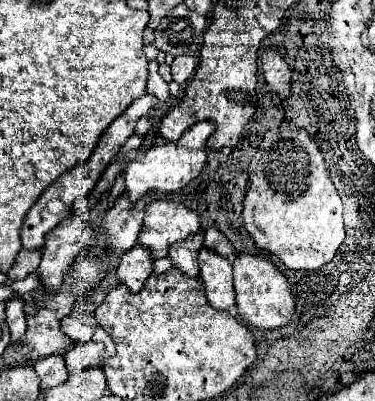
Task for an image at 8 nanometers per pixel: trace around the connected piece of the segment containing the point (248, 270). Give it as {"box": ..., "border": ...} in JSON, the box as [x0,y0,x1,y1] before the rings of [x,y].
{"box":[233,254,295,330],"border":[[[243,254],[233,260],[233,280],[235,280],[235,292],[237,292],[237,318],[245,324],[253,324],[259,330],[273,330],[285,326],[293,312],[295,302],[289,290],[287,278],[273,266],[273,262],[261,258]]]}

